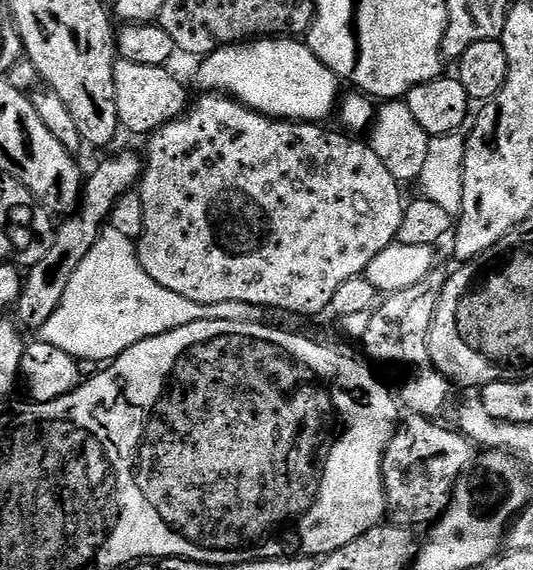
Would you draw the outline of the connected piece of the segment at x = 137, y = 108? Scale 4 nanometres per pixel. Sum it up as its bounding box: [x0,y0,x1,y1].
[115,58,188,137]

